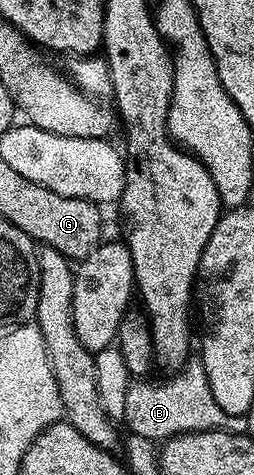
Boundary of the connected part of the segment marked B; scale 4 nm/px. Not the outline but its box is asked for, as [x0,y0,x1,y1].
[122,361,229,444]

